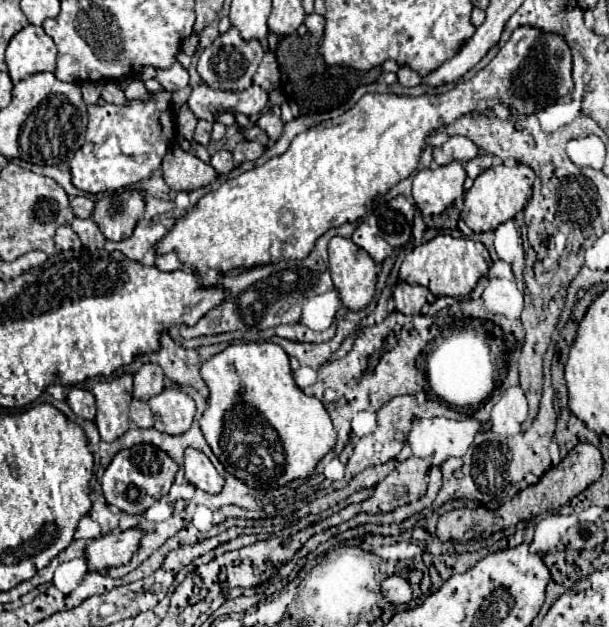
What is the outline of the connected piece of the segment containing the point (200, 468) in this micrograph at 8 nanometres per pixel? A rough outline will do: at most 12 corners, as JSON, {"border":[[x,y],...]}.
{"border":[[195,448],[185,450],[185,478],[209,494],[223,490],[223,476]]}

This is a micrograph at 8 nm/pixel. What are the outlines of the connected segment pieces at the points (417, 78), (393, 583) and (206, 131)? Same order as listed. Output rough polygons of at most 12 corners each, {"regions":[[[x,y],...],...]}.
{"regions":[[[402,66],[397,77],[403,87],[421,83],[422,76]],[[401,576],[381,582],[383,596],[393,604],[411,600],[411,586]],[[197,122],[195,140],[203,146],[211,142],[211,122]]]}

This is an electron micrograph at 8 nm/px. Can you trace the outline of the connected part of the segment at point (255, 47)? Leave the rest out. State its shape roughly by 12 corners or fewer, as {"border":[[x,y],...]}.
{"border":[[231,26],[201,52],[211,88],[243,90],[263,58],[259,40]]}

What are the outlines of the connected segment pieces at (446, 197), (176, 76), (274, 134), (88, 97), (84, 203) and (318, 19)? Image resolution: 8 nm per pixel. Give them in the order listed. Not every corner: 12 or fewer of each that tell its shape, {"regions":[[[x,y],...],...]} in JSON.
{"regions":[[[453,160],[413,176],[421,214],[441,214],[463,194]],[[175,60],[171,68],[157,70],[167,92],[187,86],[189,72]],[[267,108],[257,126],[279,140],[283,134],[281,108]],[[85,82],[81,86],[85,104],[95,104],[101,84]],[[87,196],[71,198],[77,218],[91,218],[95,202]],[[307,14],[305,26],[315,36],[323,36],[325,18],[321,14]]]}

